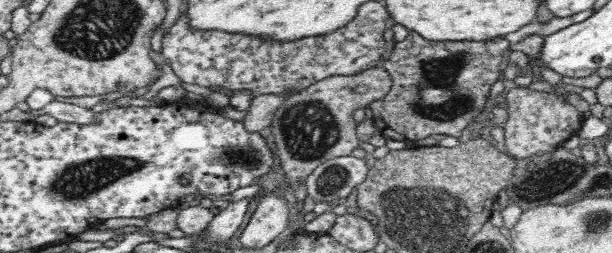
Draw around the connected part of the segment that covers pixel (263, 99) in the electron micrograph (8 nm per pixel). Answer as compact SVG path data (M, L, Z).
M260 94L252 98L250 106L247 108L248 113L243 119L244 128L248 132L260 132L266 126L271 126L271 118L280 108L286 97L294 94Z

